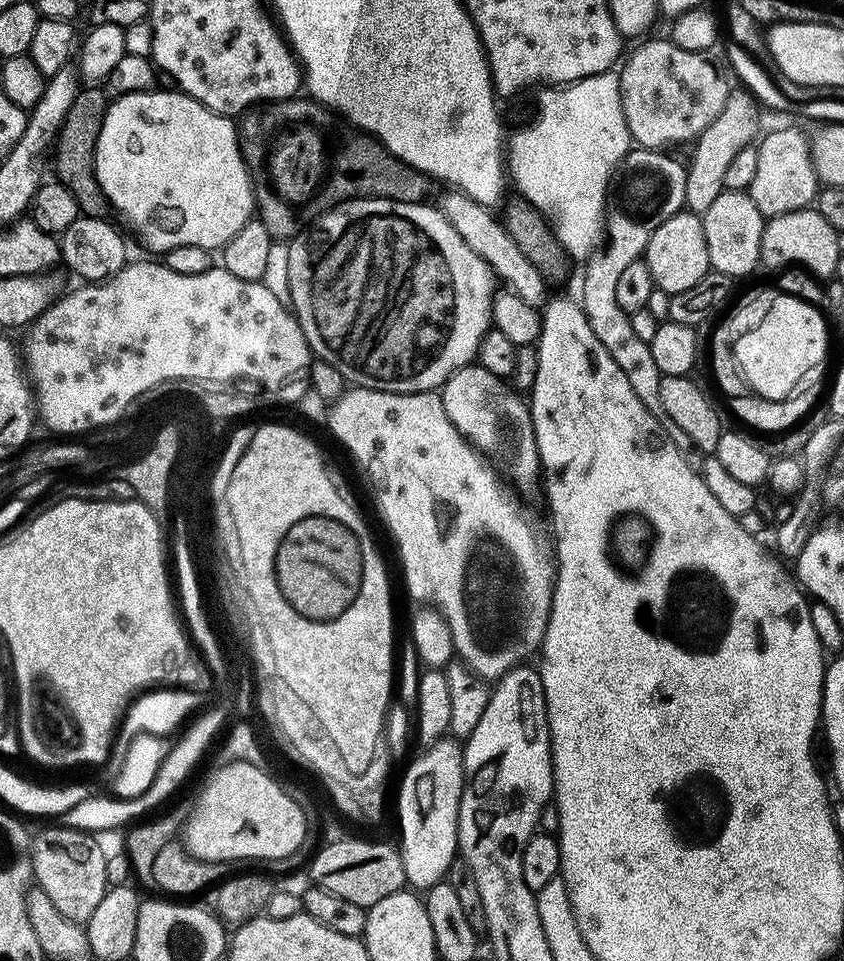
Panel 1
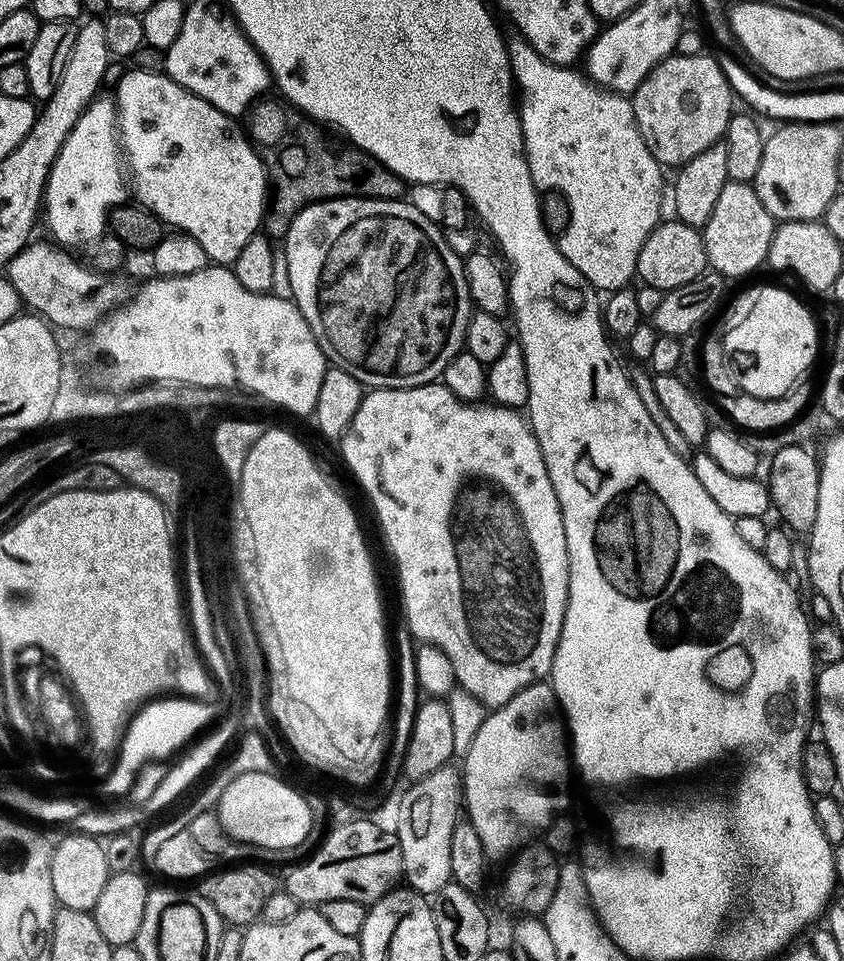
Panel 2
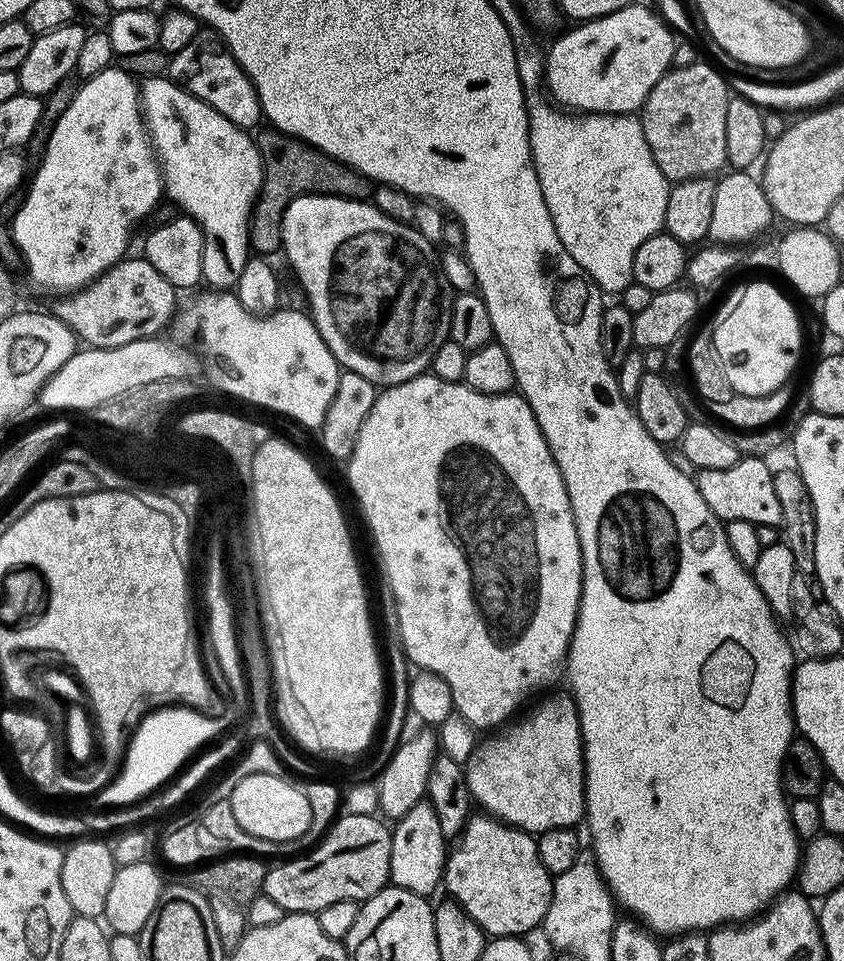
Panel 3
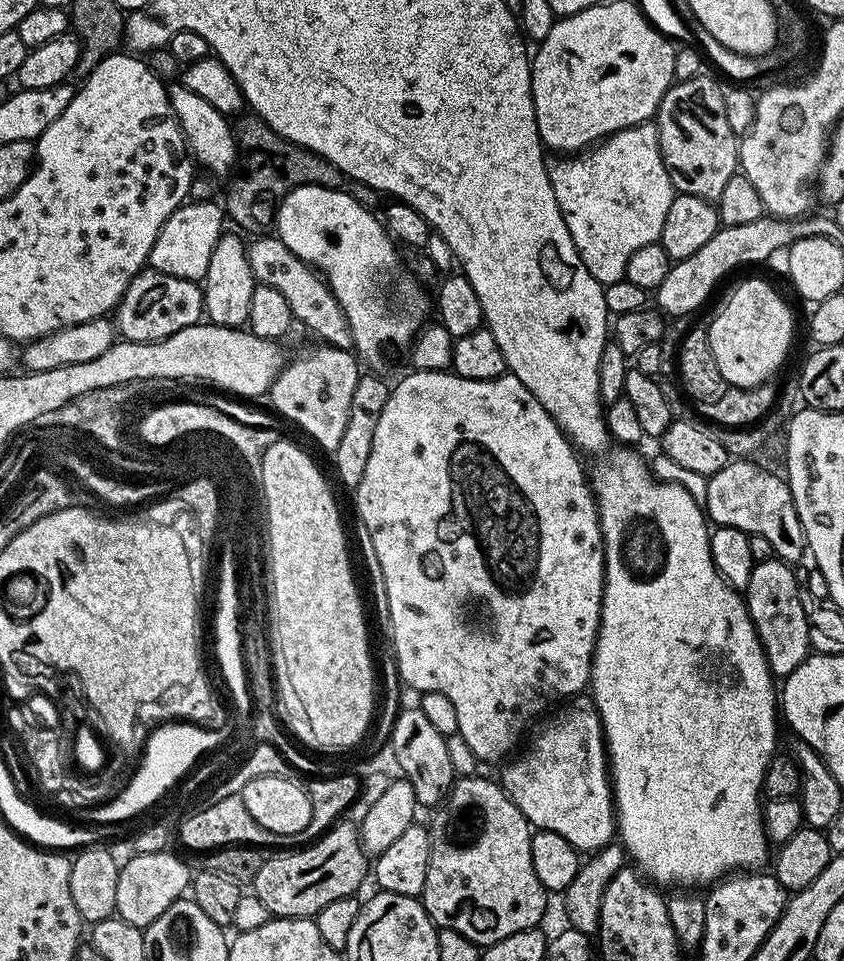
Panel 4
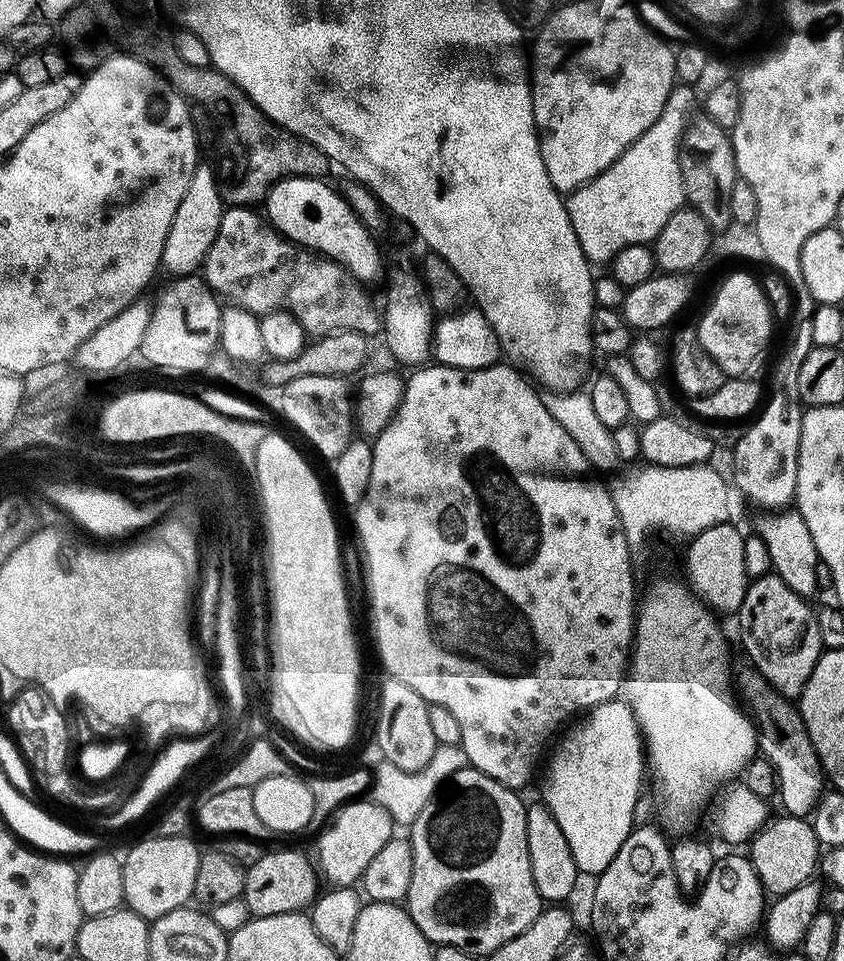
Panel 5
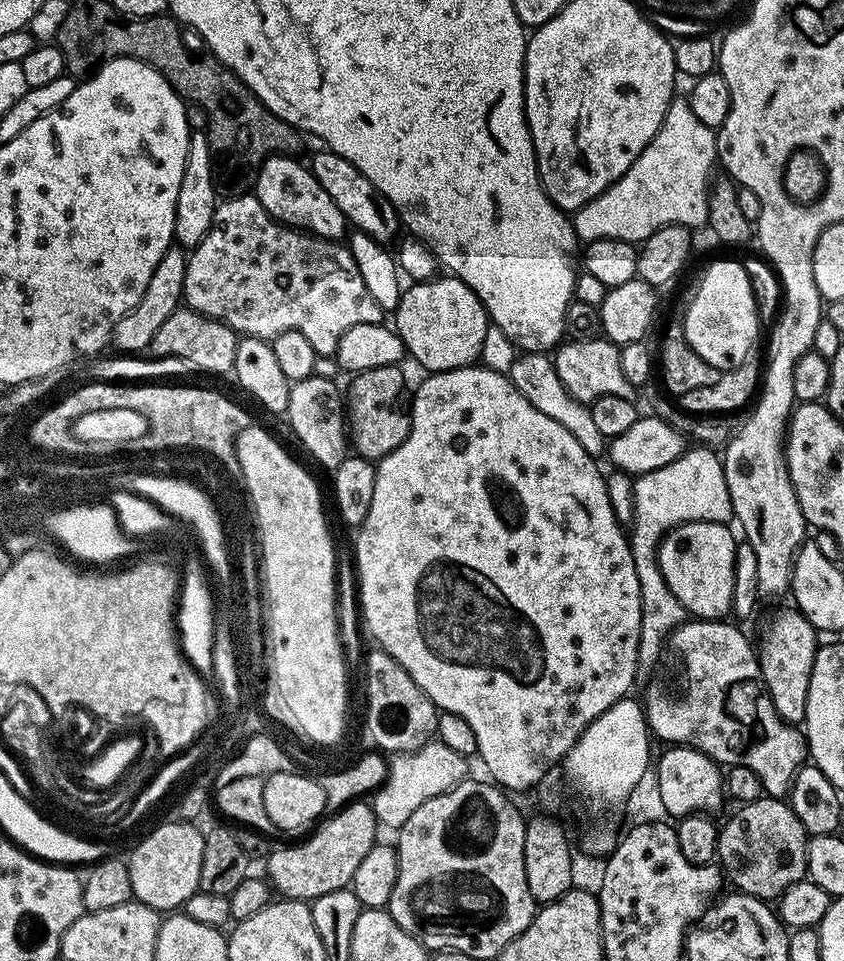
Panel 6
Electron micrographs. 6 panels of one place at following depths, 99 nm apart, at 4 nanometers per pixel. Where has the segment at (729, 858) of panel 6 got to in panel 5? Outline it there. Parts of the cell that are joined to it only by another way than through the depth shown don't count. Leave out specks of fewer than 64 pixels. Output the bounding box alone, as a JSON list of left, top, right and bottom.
[750,814,822,897]

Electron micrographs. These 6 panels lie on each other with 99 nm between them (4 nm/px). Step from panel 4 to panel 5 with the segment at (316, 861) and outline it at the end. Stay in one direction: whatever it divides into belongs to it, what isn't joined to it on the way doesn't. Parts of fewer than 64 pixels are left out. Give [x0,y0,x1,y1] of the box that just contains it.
[244,851,318,917]

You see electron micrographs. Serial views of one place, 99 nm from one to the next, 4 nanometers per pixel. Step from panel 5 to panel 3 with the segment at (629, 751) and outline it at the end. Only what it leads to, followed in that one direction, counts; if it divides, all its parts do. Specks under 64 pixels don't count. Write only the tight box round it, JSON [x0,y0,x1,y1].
[466,695,584,834]

